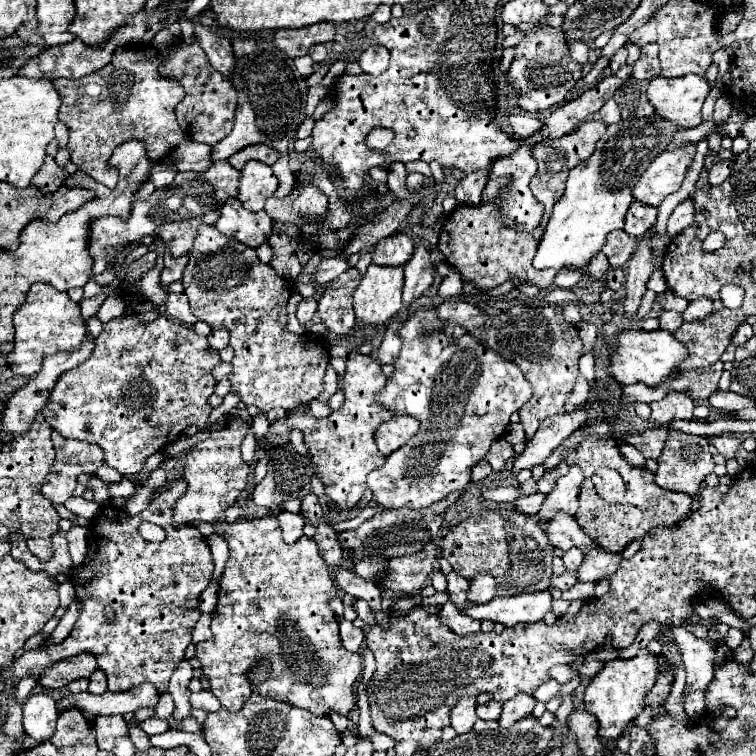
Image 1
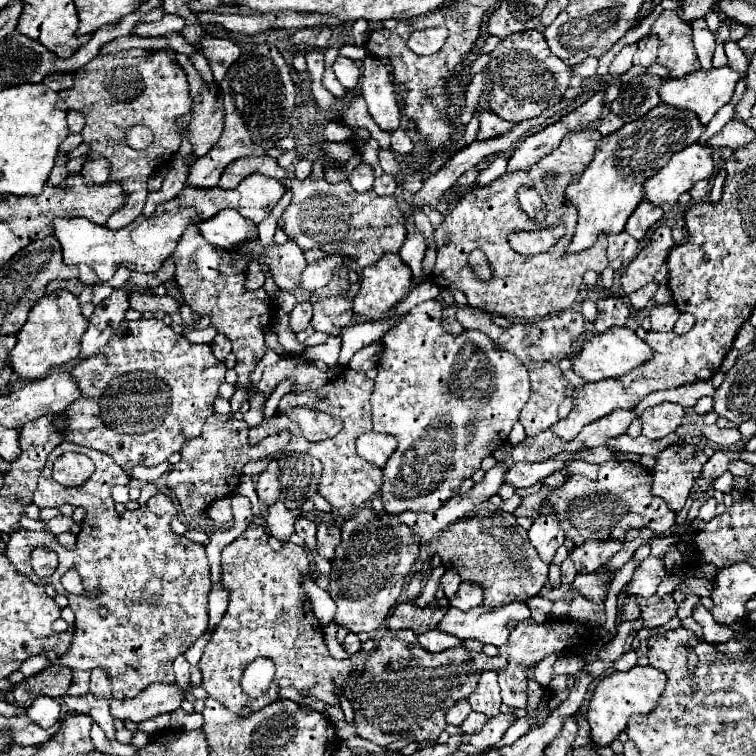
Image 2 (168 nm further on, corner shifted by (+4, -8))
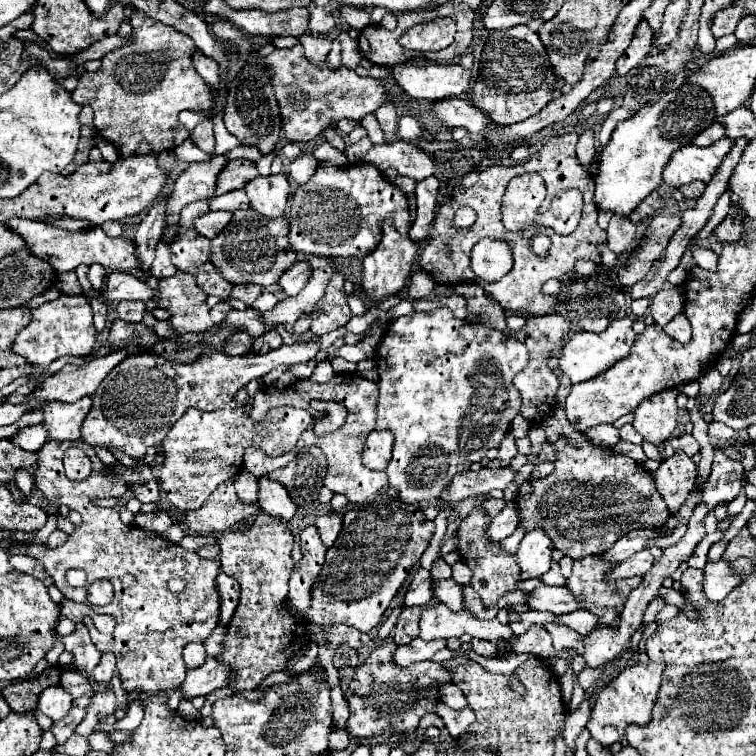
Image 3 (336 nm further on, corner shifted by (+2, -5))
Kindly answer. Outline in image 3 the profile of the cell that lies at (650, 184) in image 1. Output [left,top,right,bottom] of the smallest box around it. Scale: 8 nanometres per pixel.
[664,137,734,187]

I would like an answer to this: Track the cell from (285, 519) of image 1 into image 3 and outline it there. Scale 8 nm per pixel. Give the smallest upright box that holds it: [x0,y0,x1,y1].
[258,475,296,521]

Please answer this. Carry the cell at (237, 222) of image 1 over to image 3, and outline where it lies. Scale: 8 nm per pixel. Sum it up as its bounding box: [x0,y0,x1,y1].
[194,211,232,239]

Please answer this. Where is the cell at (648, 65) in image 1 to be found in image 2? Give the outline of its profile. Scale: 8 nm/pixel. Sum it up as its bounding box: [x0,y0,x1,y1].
[634,36,658,68]

